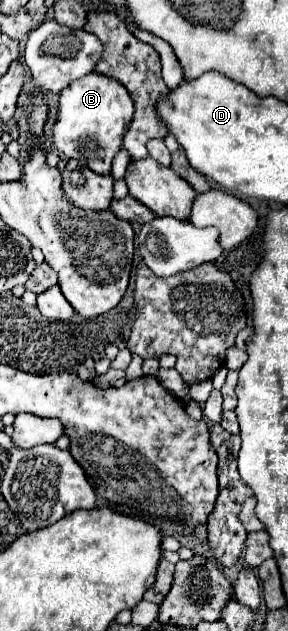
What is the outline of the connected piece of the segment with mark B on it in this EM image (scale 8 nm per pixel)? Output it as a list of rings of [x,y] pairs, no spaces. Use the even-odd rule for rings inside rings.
[[[91,72],[61,92],[53,142],[65,162],[77,160],[97,174],[111,174],[111,162],[123,146],[123,136],[133,120],[133,112],[133,100],[123,84]]]

